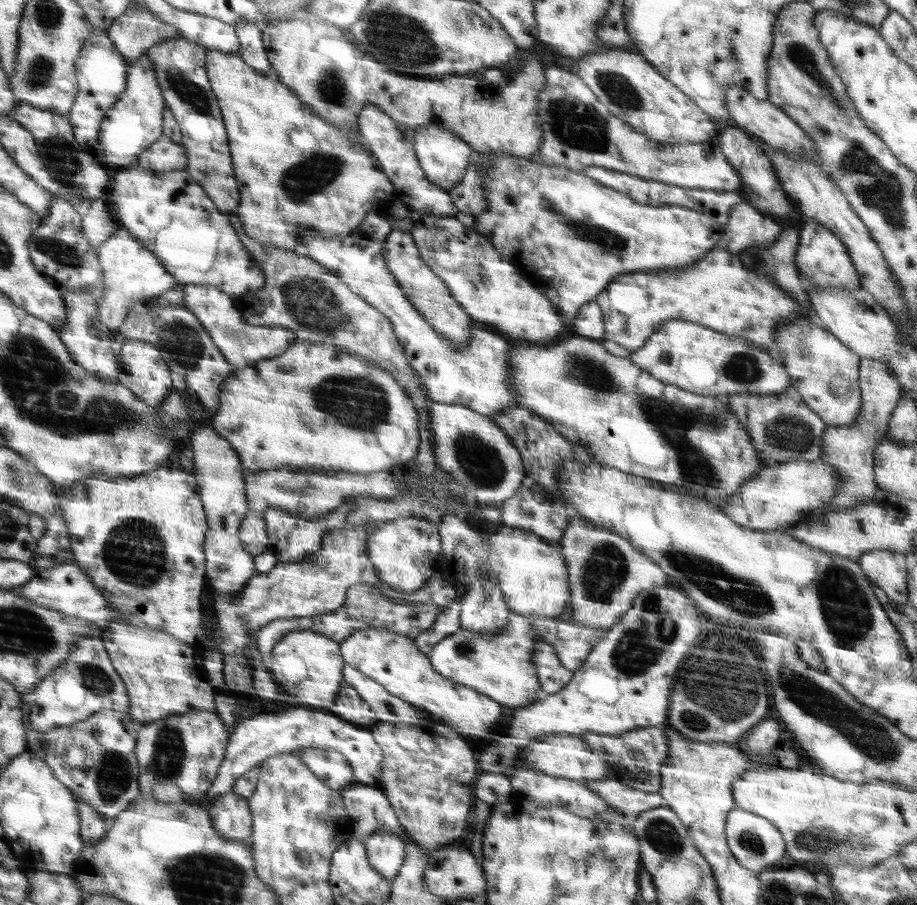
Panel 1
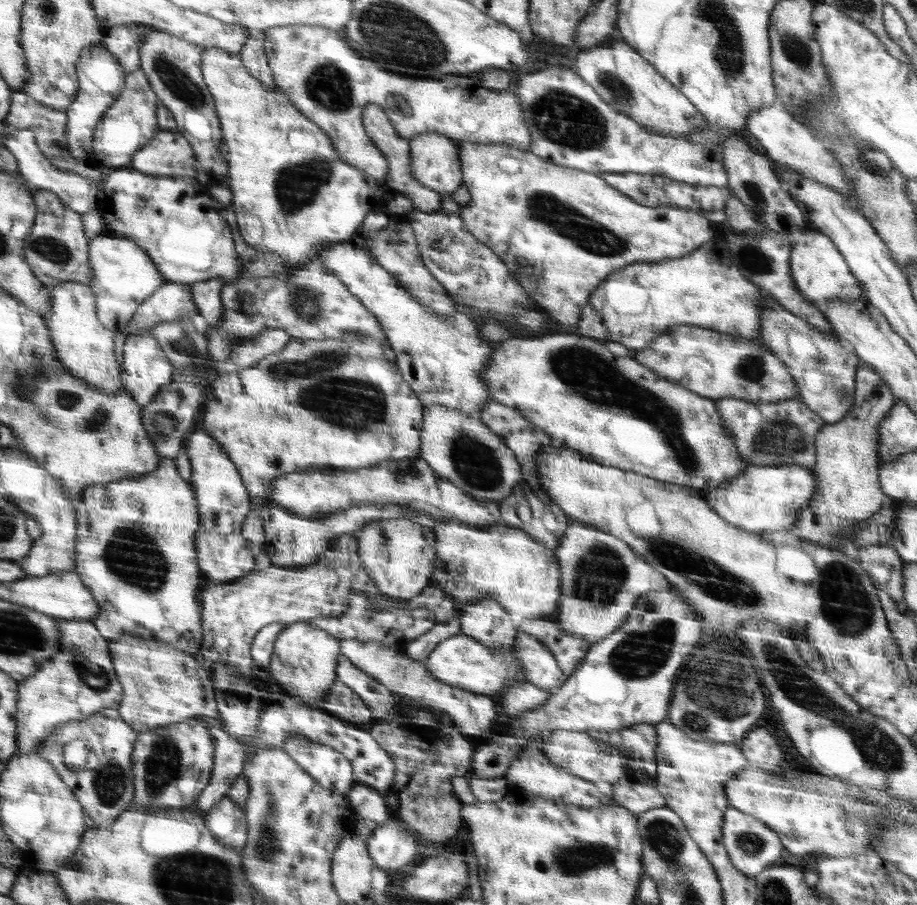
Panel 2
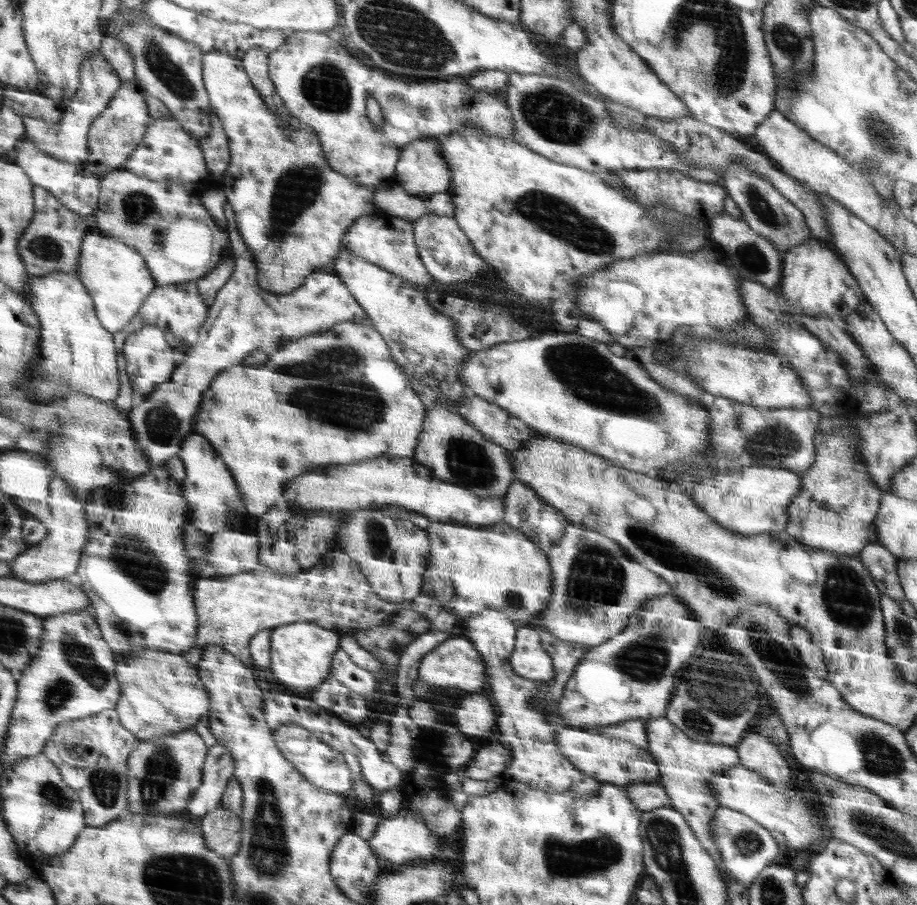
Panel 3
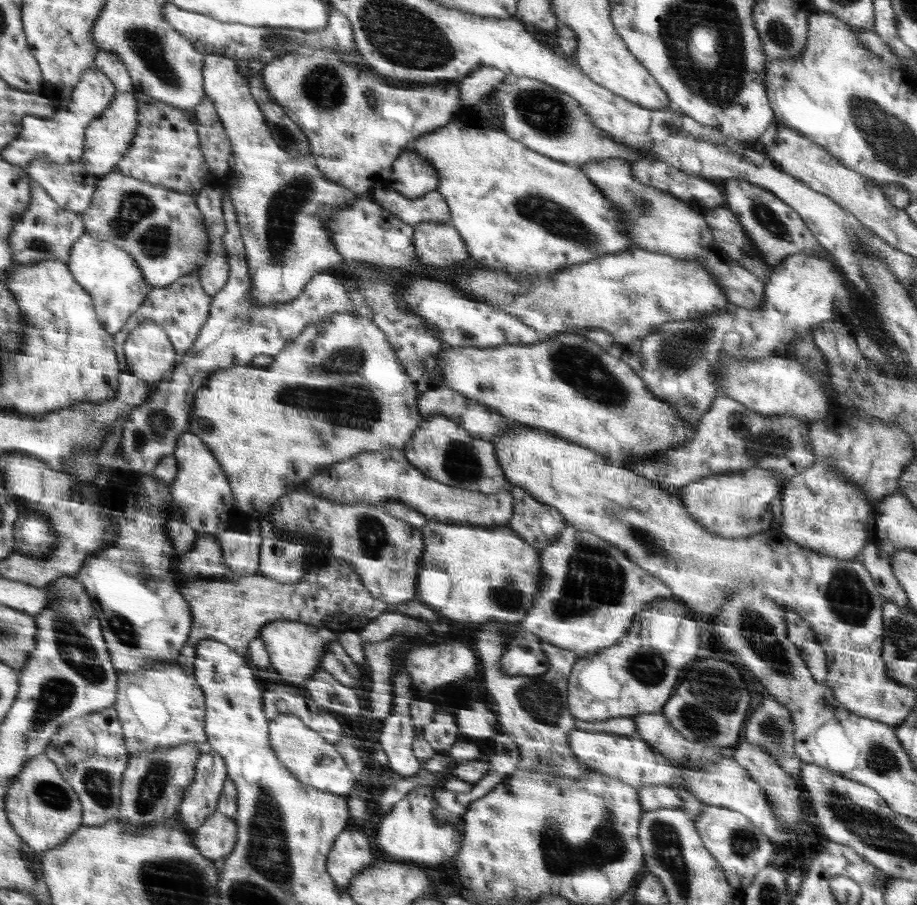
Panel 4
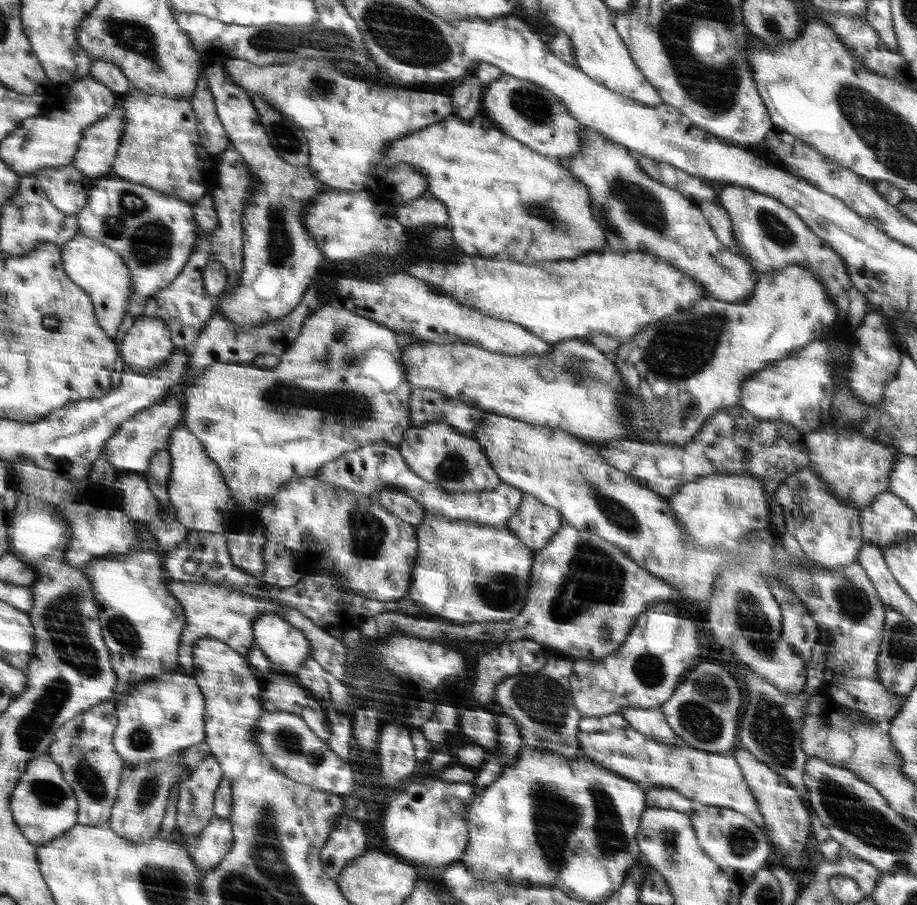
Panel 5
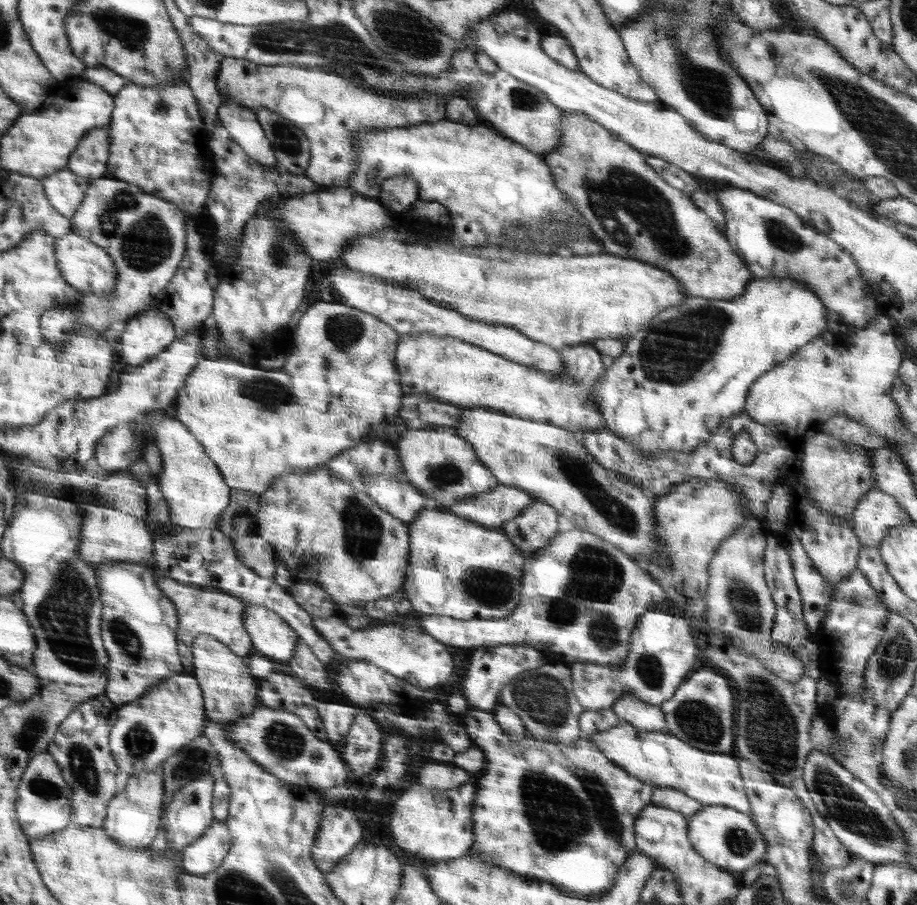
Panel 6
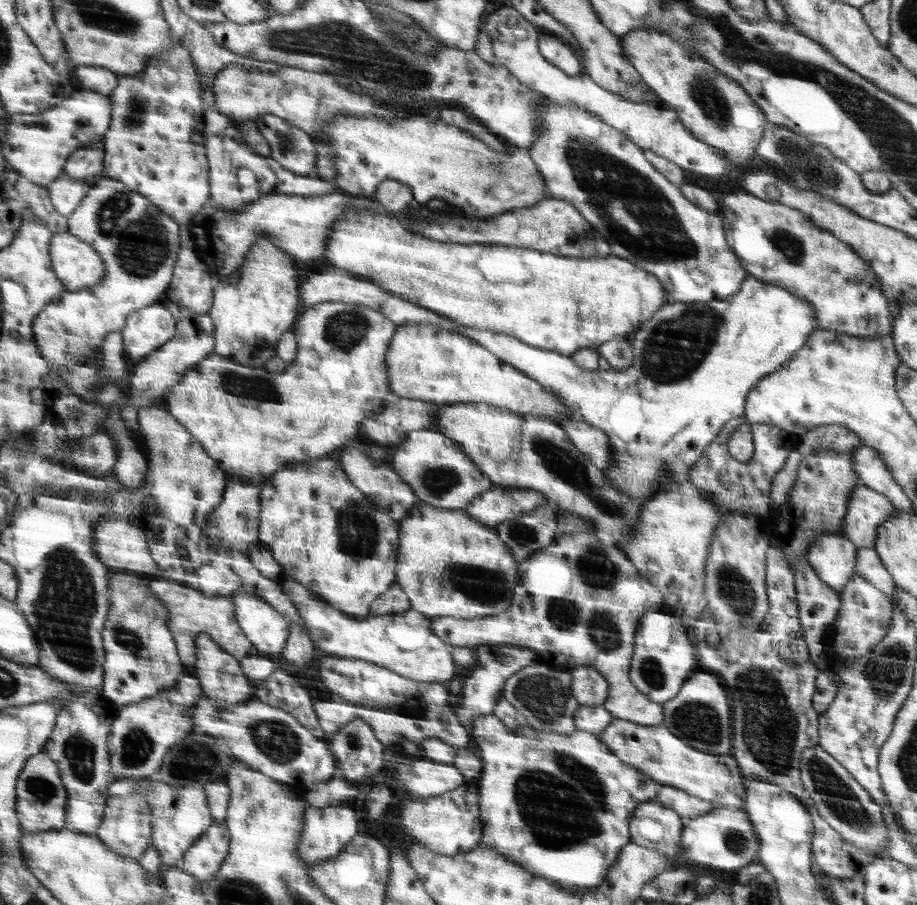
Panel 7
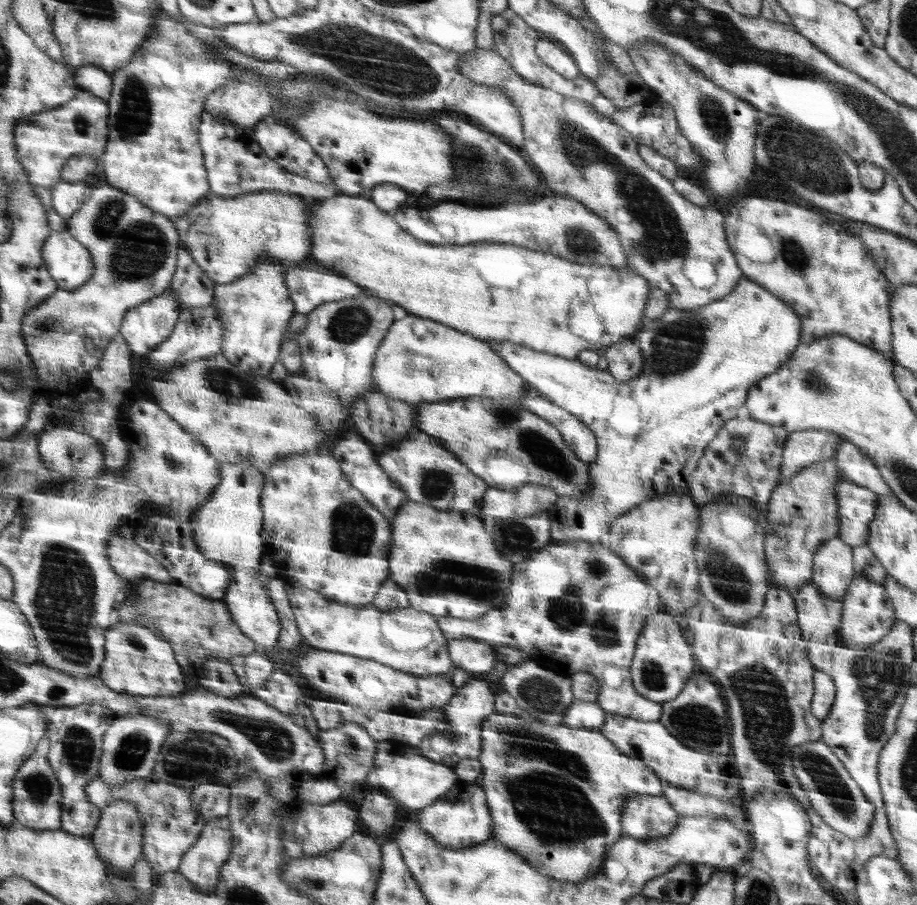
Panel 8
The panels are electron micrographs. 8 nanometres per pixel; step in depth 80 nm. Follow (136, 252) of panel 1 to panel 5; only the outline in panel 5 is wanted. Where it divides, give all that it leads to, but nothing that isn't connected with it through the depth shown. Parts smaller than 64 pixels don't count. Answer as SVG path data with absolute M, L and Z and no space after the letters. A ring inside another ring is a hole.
M76 234L61 246L62 266L74 283L86 291L93 301L97 321L111 337L124 325L125 308L129 298L134 295L134 284L131 282L131 272L121 254L114 252L112 247L88 235Z

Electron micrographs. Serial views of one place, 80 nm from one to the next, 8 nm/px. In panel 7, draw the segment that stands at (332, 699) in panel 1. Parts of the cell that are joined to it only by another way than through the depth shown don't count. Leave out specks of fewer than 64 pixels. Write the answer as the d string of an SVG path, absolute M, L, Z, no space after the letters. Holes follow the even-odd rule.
M237 590L230 596L236 604L237 622L246 639L259 654L284 654L290 636L288 618L250 591Z

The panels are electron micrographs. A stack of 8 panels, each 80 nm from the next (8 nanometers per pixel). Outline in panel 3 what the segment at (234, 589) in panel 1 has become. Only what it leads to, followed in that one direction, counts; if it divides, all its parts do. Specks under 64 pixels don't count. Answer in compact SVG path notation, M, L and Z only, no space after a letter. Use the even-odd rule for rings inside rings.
M190 525L184 528L183 538L186 553L188 553L190 559L202 558L202 560L206 560L206 568L209 570L208 575L220 578L260 568L259 538L257 535L248 534L244 528L238 531L227 531L207 536Z

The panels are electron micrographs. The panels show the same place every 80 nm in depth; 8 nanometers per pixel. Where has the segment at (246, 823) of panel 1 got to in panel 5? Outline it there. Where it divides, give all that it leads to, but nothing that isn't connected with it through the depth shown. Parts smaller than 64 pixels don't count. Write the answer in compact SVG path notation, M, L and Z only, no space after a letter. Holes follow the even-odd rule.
M214 816L193 840L189 855L202 871L209 872L220 864L233 846L233 825L228 818Z

